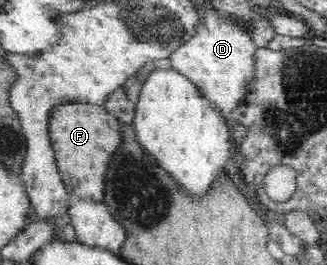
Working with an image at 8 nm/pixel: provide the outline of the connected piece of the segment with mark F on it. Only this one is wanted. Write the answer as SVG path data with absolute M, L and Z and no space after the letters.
M62 103L50 112L49 131L57 169L71 197L102 202L108 161L122 139L118 119L104 105Z

